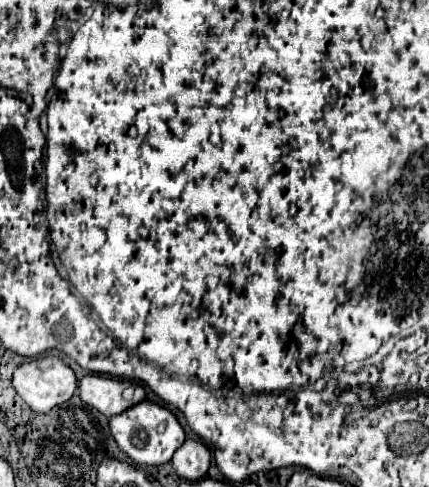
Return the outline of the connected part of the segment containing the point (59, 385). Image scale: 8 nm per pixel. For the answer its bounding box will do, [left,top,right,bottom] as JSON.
[14,355,76,413]

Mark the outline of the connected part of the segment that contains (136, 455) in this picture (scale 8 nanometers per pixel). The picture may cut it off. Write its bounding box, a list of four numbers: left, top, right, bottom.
[110,401,186,465]

